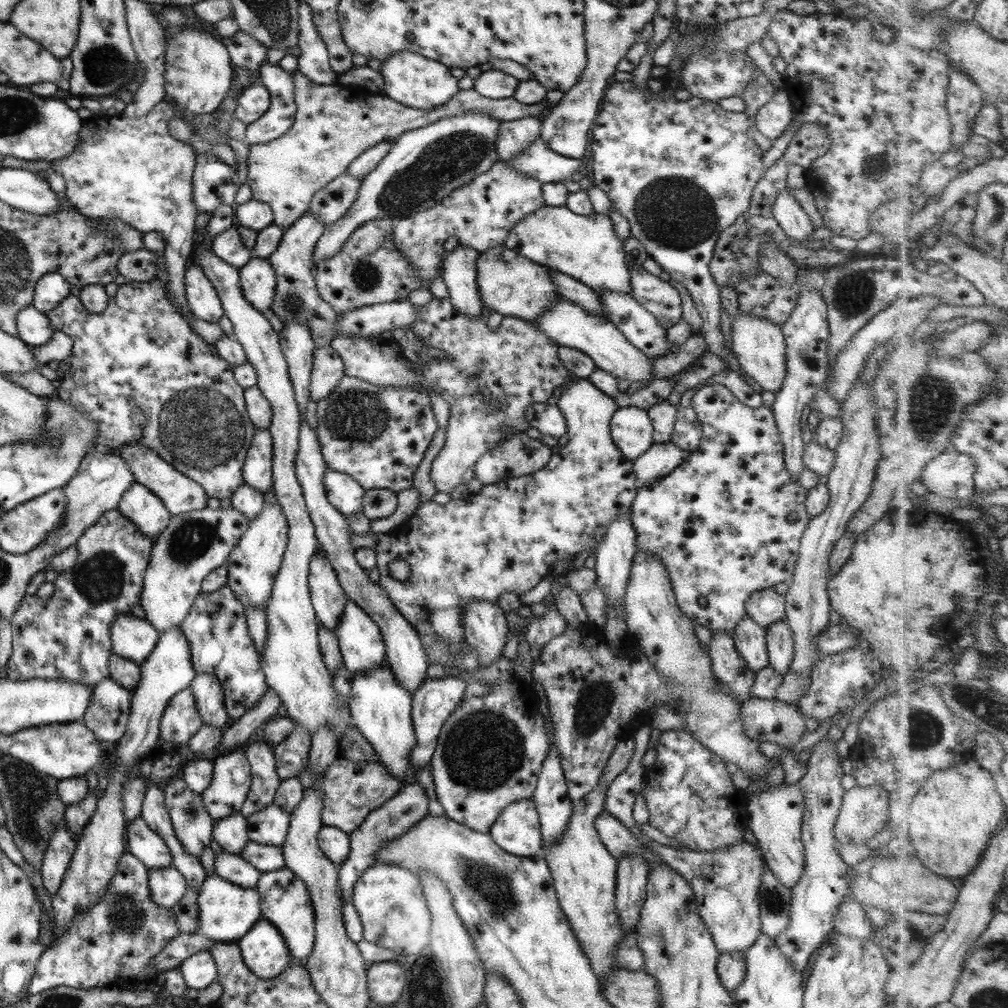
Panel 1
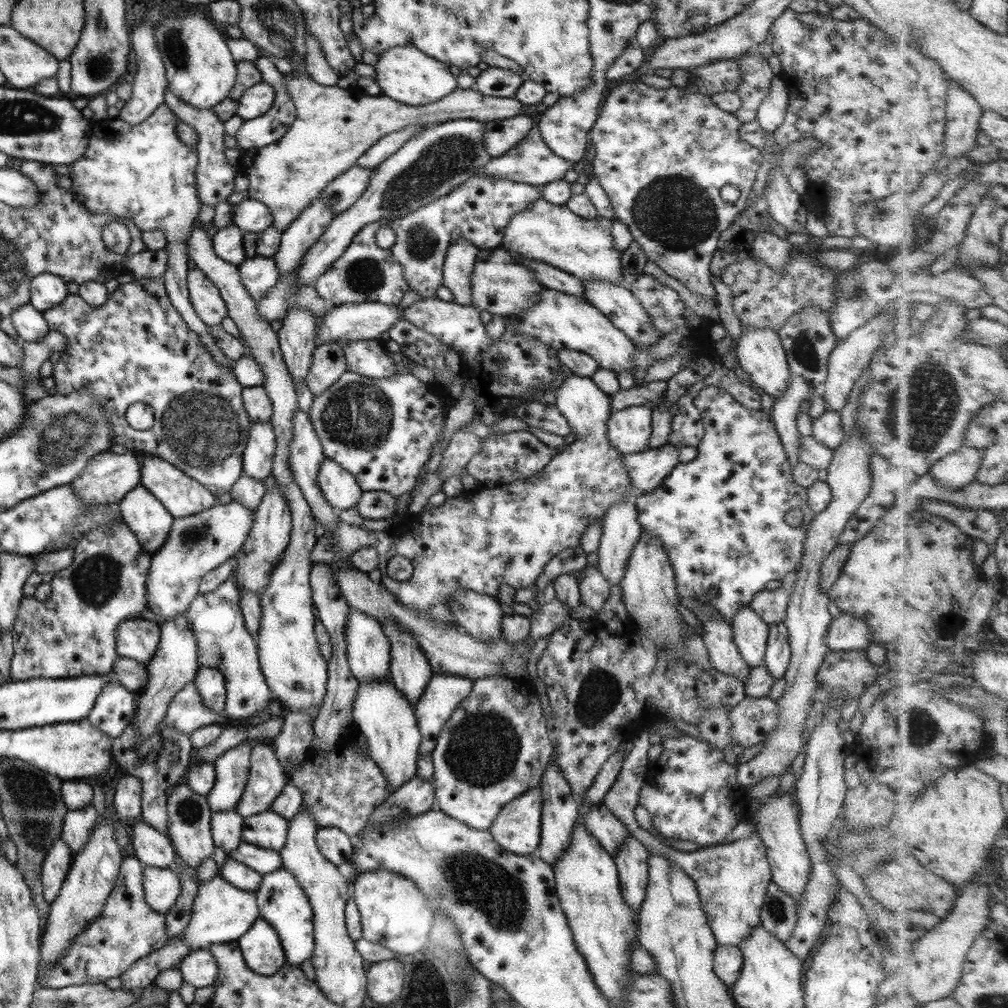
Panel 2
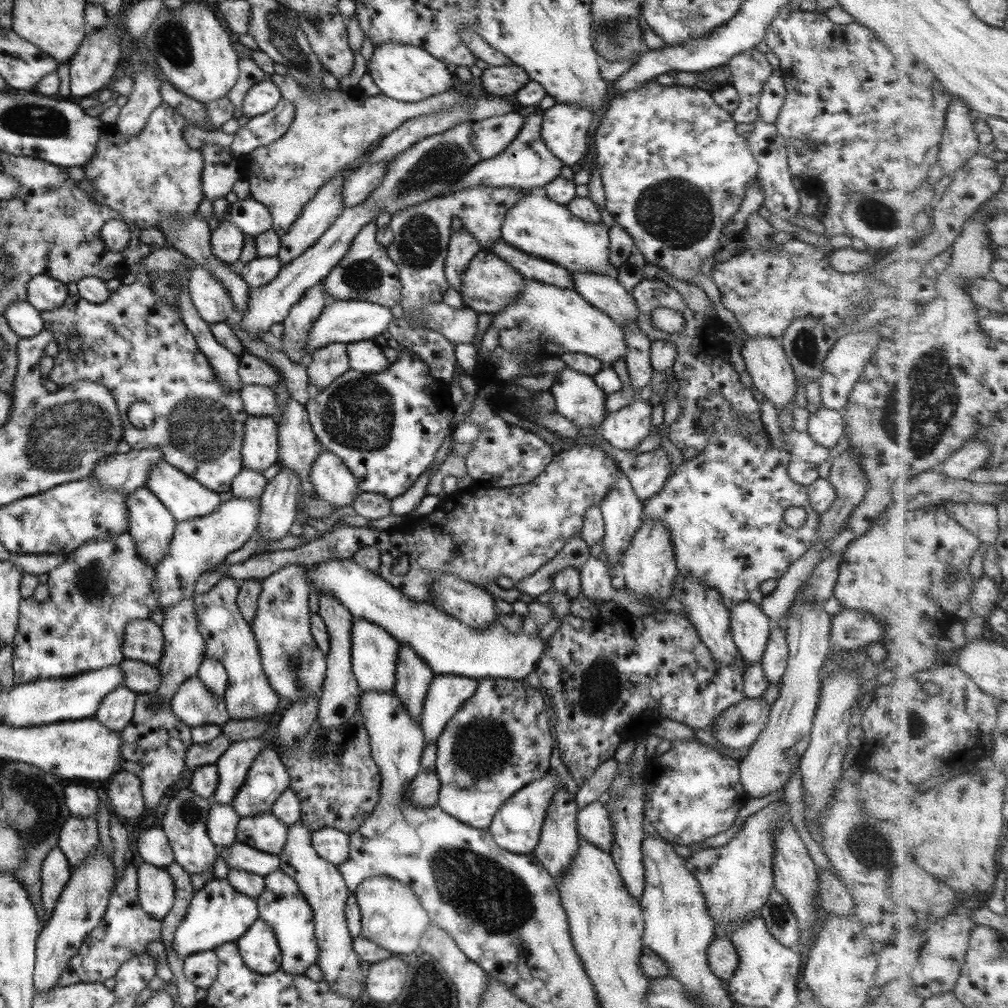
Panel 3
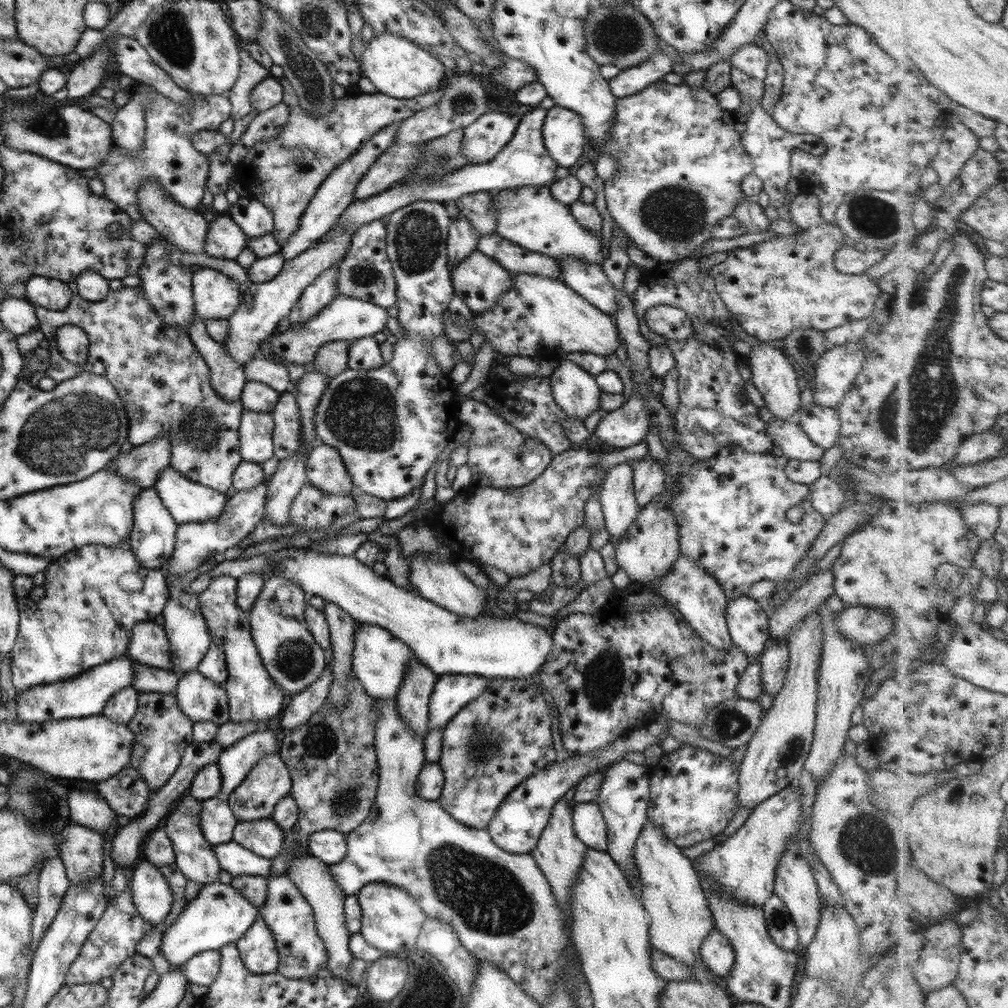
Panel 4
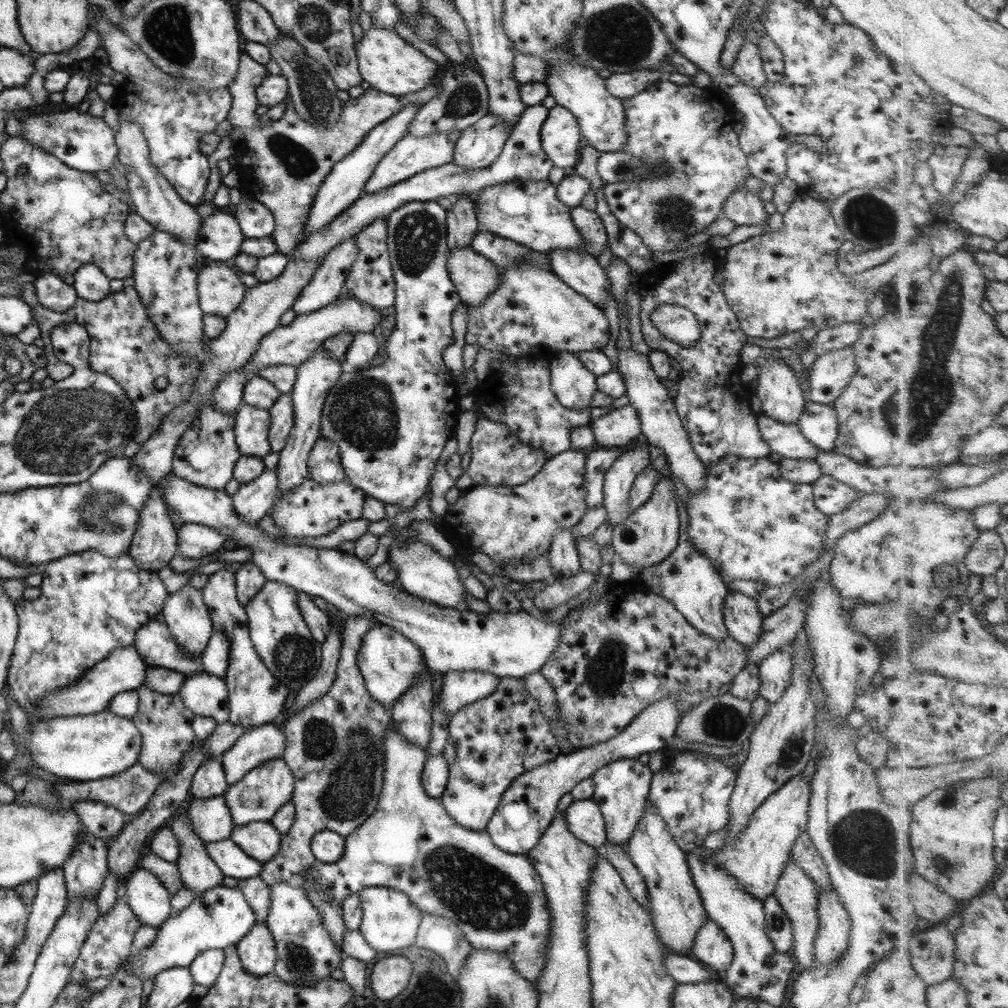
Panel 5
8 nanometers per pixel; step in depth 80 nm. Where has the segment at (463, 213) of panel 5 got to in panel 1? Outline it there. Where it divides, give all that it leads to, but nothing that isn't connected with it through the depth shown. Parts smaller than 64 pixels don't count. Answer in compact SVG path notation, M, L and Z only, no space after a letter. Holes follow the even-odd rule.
M457 246L441 260L446 299L457 313L469 319L479 318L482 309L475 284L478 256L479 253L472 248Z

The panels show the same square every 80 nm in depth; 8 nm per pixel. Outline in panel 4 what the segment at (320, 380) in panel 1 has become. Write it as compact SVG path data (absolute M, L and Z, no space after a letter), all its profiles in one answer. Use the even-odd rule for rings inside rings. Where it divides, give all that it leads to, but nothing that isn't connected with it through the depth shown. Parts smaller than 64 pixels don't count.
M347 341L329 342L317 350L313 362L308 366L312 365L323 376L333 378L348 368L348 346Z

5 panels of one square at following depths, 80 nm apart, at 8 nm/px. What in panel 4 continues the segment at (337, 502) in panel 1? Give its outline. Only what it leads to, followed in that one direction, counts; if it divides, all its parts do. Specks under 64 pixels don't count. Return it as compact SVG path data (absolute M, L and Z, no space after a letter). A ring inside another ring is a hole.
M318 443L307 453L305 459L306 483L327 494L350 494L352 480L337 451Z

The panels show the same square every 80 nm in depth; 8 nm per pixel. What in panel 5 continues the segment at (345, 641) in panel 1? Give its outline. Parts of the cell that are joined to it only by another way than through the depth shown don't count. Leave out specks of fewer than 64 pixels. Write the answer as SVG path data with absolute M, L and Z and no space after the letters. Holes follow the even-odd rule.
M383 626L371 627L362 636L356 654L356 666L367 694L386 712L389 712L399 696L413 686L423 673L429 673L419 649L394 628Z

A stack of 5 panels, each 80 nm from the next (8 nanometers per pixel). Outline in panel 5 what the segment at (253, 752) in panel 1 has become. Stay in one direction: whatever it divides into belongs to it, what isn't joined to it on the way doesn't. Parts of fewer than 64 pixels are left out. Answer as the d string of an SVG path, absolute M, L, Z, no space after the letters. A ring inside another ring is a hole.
M275 759L262 762L237 780L237 783L227 786L222 797L229 809L233 826L242 826L252 822L270 821L281 805L291 802L291 794L293 794L293 775L283 760Z

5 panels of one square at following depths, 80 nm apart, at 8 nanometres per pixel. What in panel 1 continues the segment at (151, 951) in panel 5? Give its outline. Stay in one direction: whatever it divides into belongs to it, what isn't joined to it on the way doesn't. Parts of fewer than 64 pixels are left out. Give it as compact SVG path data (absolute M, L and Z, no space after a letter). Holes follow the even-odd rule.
M207 875L197 893L198 929L195 933L210 938L214 943L231 943L238 941L259 919L259 896L254 888L241 888L223 880L217 875Z

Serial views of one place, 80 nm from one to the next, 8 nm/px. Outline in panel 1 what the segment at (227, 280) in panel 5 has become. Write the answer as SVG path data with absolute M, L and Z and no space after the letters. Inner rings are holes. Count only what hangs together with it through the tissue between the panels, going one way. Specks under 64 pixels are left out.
M187 263L183 273L183 285L185 285L185 300L187 309L191 311L197 320L205 320L215 324L223 315L221 302L217 294L205 278L204 272L195 263Z

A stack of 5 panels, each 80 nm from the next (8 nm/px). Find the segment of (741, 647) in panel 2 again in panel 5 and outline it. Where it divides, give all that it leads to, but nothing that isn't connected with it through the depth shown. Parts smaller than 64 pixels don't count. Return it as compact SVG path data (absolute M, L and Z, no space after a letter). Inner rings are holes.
M736 591L729 592L722 613L728 636L744 647L753 646L759 640L763 616L757 610L755 599Z

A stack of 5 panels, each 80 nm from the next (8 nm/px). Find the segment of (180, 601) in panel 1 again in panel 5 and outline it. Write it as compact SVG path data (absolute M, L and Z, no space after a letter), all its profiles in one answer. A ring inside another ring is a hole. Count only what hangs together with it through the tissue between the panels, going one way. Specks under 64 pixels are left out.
M264 470L255 480L239 485L230 497L236 516L244 522L258 522L274 504L276 472ZM200 524L179 525L176 530L176 550L187 560L197 560L223 548L224 536L211 527Z

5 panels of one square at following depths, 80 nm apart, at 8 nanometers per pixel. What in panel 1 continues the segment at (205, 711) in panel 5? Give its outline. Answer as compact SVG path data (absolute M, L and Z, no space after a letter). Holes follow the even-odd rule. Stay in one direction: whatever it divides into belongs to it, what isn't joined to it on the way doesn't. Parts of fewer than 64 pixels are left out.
M189 687L174 694L167 703L158 726L158 740L172 746L186 742L203 725Z

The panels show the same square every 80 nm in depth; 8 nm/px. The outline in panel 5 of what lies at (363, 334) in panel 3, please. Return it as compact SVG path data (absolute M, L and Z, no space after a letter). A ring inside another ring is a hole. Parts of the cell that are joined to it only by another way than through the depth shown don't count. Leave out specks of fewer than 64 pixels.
M341 299L341 302L333 302L316 312L306 313L296 316L291 324L286 326L277 326L273 331L262 336L257 351L251 355L251 361L240 370L244 372L247 380L259 374L263 367L287 365L297 366L305 363L311 358L311 355L321 347L321 344L340 332L358 332L373 331L375 326L381 322L379 310L358 302L357 299Z

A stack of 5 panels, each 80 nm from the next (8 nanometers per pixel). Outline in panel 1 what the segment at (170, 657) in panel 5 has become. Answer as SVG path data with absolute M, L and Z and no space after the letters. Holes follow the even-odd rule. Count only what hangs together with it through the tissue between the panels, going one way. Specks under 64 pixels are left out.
M118 616L111 624L109 638L113 655L140 665L155 646L159 634L145 619Z

